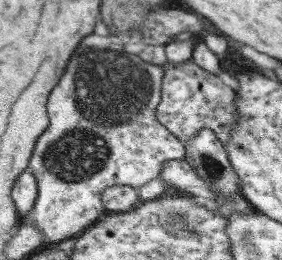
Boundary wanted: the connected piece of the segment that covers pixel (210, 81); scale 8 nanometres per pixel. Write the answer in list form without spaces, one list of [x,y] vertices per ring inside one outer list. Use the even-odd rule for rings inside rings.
[[[191,58],[180,63],[164,66],[163,82],[160,86],[160,102],[157,103],[156,116],[173,136],[188,142],[200,130],[206,128],[222,143],[230,139],[230,130],[238,118],[234,103],[235,91],[223,84],[213,73],[197,66]]]

